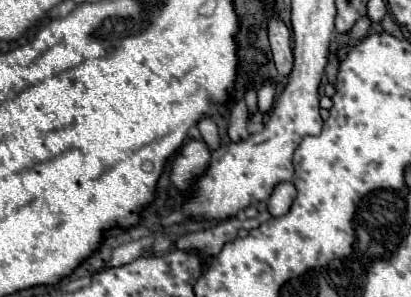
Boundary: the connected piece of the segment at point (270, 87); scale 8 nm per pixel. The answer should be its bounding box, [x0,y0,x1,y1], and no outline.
[257,79,275,115]

